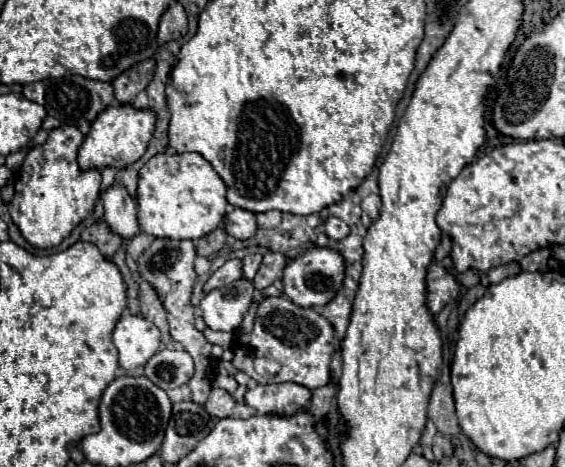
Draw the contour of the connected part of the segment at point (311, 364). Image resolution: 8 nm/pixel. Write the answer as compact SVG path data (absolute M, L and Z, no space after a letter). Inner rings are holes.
M285 296L263 298L257 306L255 328L243 334L233 348L233 364L259 384L295 382L313 390L331 380L329 364L333 350L333 326L313 308L301 308Z

